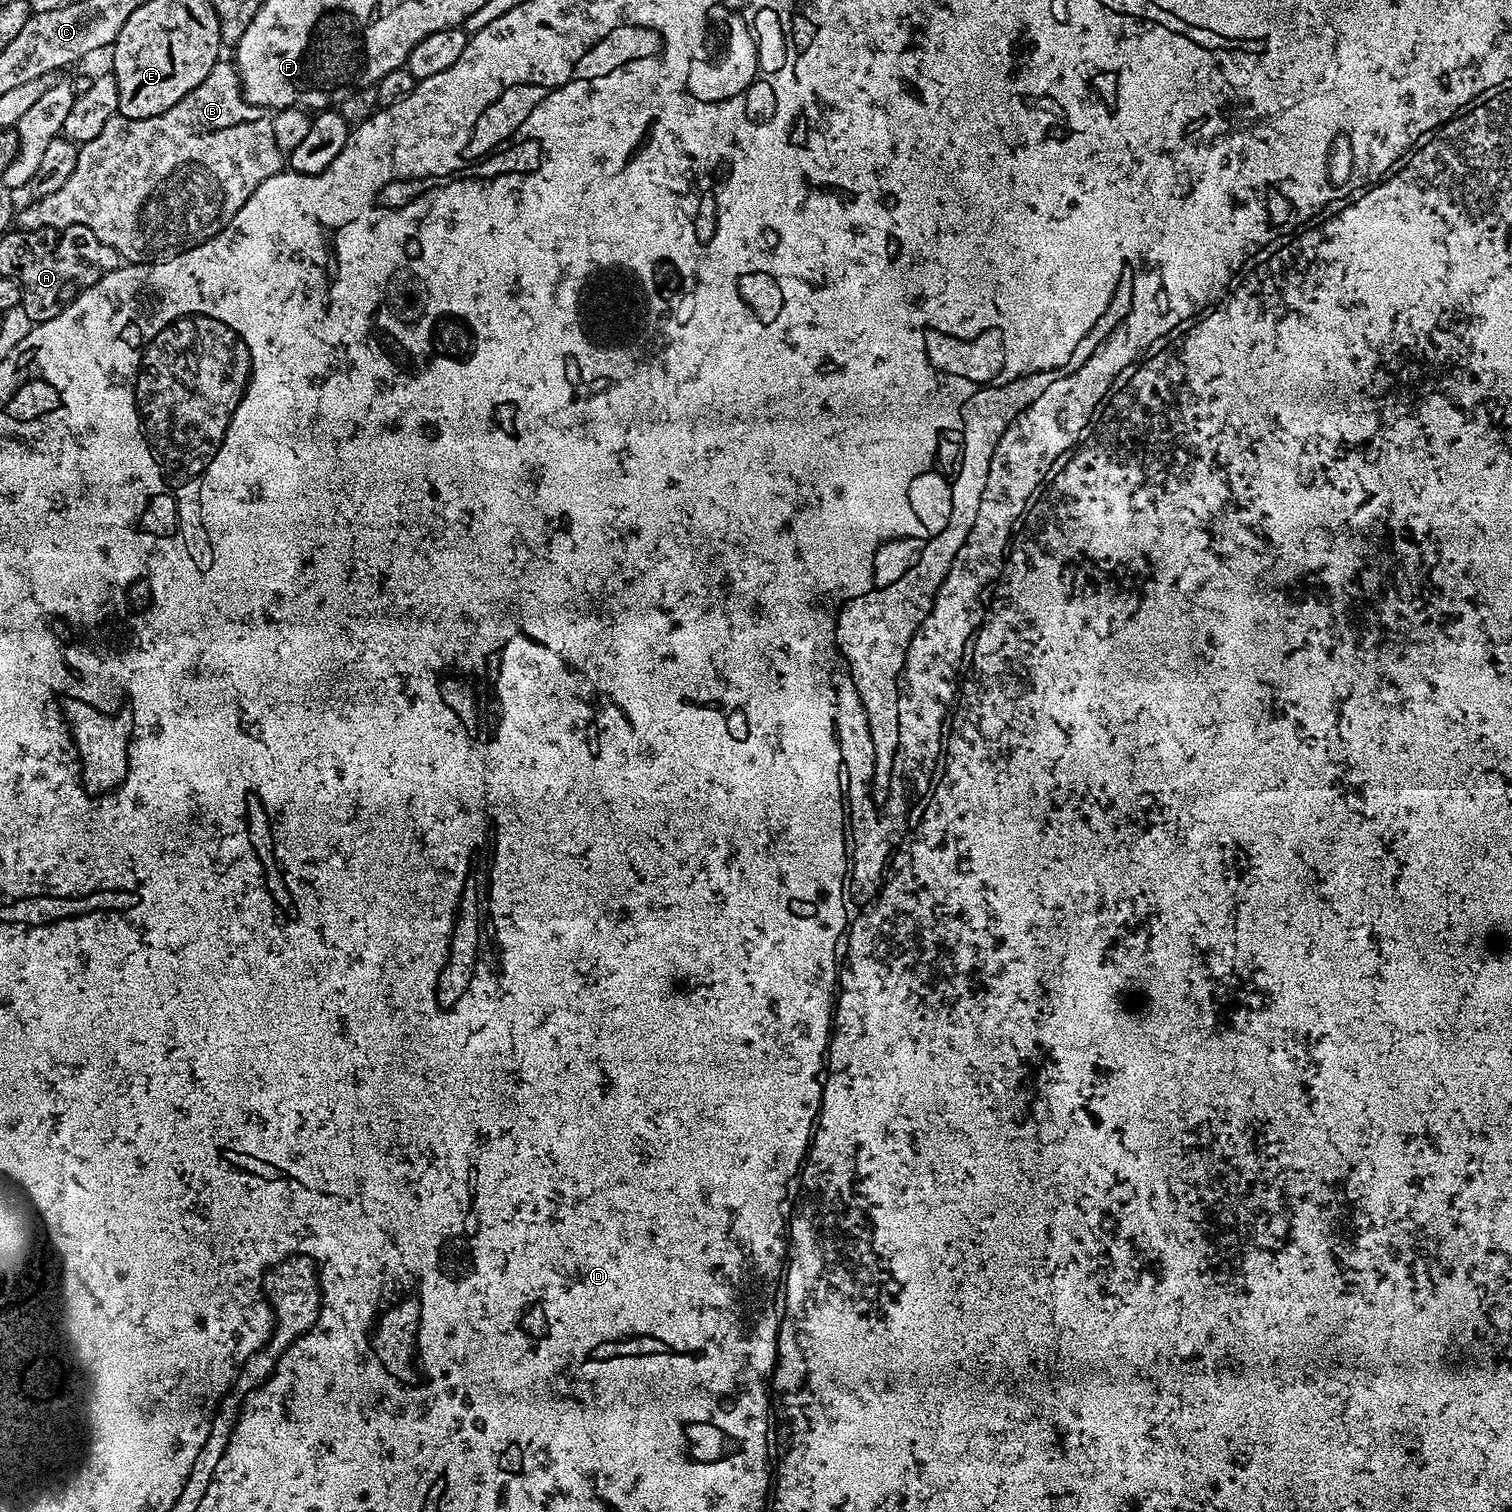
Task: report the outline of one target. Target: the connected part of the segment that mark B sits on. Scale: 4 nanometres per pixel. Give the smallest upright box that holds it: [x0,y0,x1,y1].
[19,58,286,264]

